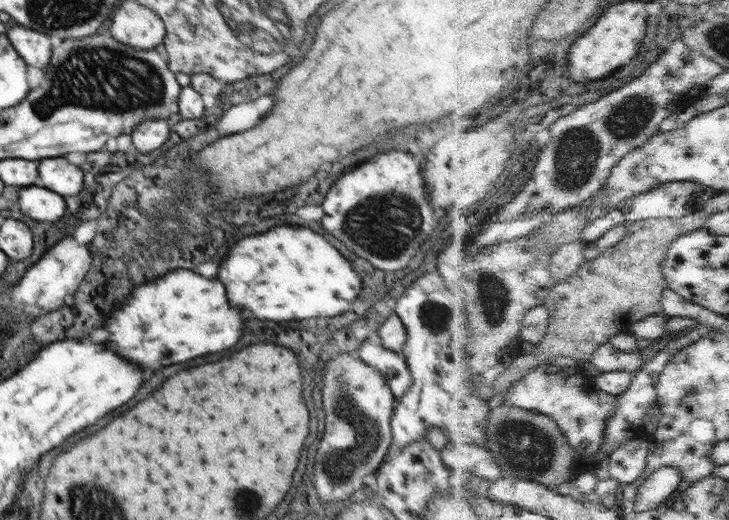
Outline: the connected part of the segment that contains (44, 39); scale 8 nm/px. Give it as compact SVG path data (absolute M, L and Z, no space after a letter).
M21 25L7 30L7 37L24 62L36 68L44 68L51 61L50 37Z

